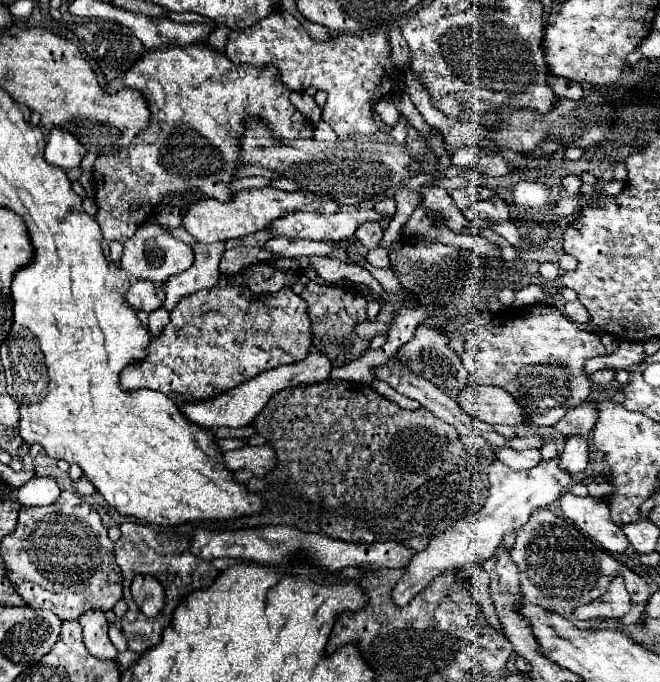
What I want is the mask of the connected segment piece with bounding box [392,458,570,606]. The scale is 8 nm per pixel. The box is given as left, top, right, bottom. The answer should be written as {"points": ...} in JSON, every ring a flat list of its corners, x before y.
{"points":[[558,458,548,462,542,460,538,462,538,466,526,472,510,470,500,460,494,460,490,464,488,478,490,478,490,496,486,504,476,514,466,516,454,522,442,534,432,536,428,546,410,558,408,566,404,568,406,570,404,576,392,588,392,602,396,606,408,604,414,598,414,594,424,590,428,582,432,582,434,576,446,570,462,568,468,562,476,562,476,564,486,562,486,558,490,558,490,554,494,554,494,550,502,544,502,534,522,528,528,522,528,516,532,510,554,504,566,492,566,486,570,484,570,474,564,474,564,470,558,466]]}

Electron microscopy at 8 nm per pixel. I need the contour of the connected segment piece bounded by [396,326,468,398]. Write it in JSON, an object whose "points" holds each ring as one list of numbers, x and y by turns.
{"points":[[418,326,414,338,412,338,408,344,404,344,404,346,398,350,396,356,398,356,406,366,410,366,418,376,430,380,434,386,438,386,442,392,446,392,448,396,454,398,454,394,458,394,460,388,464,388,464,386,468,384,468,380,466,380,468,372,466,372,466,368,462,366,460,356,456,356,452,350,448,350,446,342,448,342,448,336,444,336,442,332,438,332,438,330,434,330,434,328]]}

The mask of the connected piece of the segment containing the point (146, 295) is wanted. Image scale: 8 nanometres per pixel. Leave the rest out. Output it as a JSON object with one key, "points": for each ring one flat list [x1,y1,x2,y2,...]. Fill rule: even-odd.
{"points":[[136,280,130,290,126,292,126,302,134,308,134,310,156,310,162,306,162,300,156,296,156,288,150,282,144,280]]}

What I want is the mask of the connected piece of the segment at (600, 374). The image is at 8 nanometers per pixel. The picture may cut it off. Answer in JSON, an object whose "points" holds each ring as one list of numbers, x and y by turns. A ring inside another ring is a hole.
{"points":[[602,368,602,370,594,372,594,374,590,376,590,380,592,380,594,384,598,384,598,386,604,386,604,384,608,384,608,382,614,380,614,370,612,370,612,368]]}

